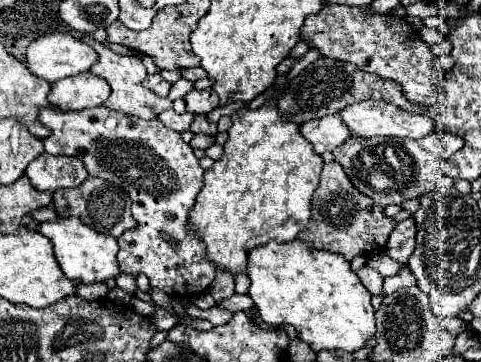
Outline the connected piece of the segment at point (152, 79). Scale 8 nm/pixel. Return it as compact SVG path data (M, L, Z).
M154 74L154 76L148 76L148 78L144 80L144 86L150 88L150 90L154 90L154 94L158 94L158 96L168 96L172 84L166 82L160 74Z

